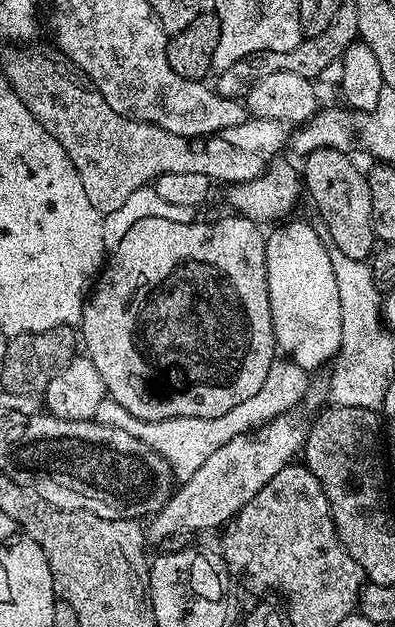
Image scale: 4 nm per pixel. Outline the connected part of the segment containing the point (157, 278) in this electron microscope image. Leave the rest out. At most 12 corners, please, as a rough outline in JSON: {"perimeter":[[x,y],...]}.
{"perimeter":[[250,218],[136,221],[84,304],[106,395],[218,418],[275,357]]}

